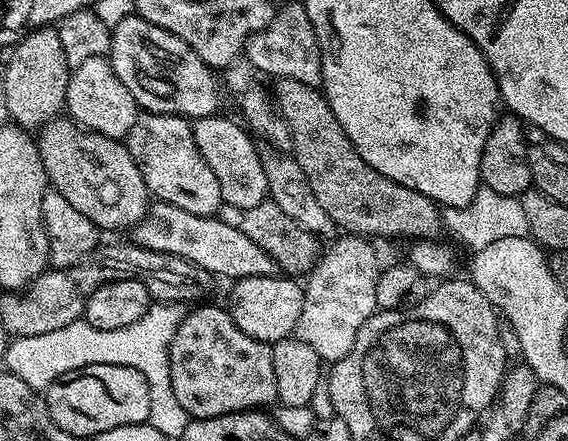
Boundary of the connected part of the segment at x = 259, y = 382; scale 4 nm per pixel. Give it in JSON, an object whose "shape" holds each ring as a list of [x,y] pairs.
{"shape":[[[200,304],[184,316],[171,344],[171,378],[177,403],[185,407],[188,418],[209,419],[226,413],[259,411],[279,400],[273,372],[271,345],[245,335],[233,323],[226,308]]]}

